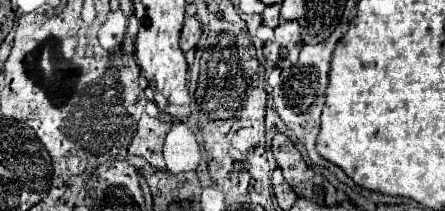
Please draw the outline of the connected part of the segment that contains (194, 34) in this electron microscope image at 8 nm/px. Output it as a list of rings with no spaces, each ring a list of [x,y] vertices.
[[[186,17],[184,27],[182,27],[182,35],[180,35],[180,49],[184,53],[188,53],[190,49],[194,49],[196,43],[198,43],[198,39],[200,39],[200,33],[202,33],[200,23],[194,17]]]

